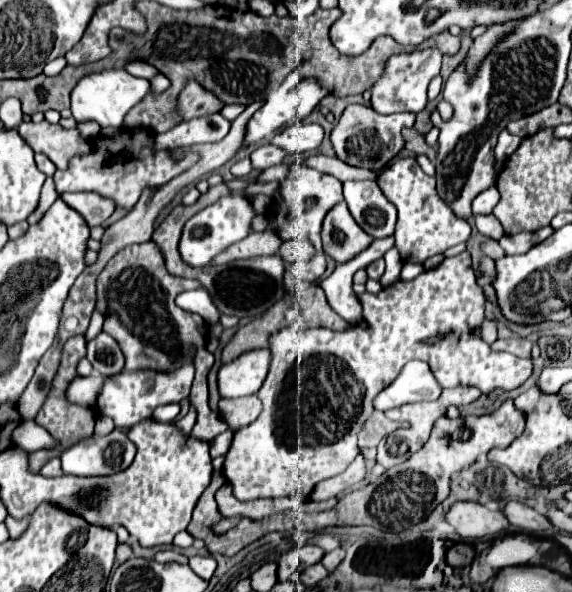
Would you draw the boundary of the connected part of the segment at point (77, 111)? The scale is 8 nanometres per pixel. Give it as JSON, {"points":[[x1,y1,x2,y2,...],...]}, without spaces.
{"points":[[122,68,104,70,104,72,98,72,98,74,88,74,72,90,72,106,70,106,70,110,72,110,72,116,78,122,94,120,102,128,104,126,122,126,124,116,128,114,128,110,132,110,148,94,148,90,150,90,148,80,136,78,136,76,128,74]]}

